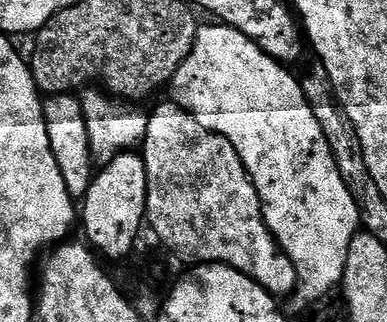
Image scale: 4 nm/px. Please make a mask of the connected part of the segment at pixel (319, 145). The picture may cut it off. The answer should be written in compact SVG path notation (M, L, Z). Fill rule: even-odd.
M201 26L197 30L196 40L186 57L186 61L182 61L182 65L176 70L172 78L170 84L170 92L172 91L172 95L170 95L171 102L191 113L198 121L198 125L202 125L206 129L210 129L214 133L226 137L226 141L230 141L230 145L234 145L238 157L242 157L242 165L252 178L253 185L258 189L262 213L264 214L264 220L270 229L270 233L276 238L278 246L288 254L292 264L296 266L297 284L294 299L297 299L300 303L316 303L319 299L326 298L335 287L337 290L341 286L344 272L349 266L350 241L358 234L362 227L359 211L355 207L354 197L351 195L350 189L347 188L346 181L342 179L342 174L338 171L338 165L335 164L334 154L331 152L330 145L326 143L326 136L322 131L322 126L318 123L317 118L314 117L314 112L303 95L301 80L297 76L292 76L288 72L291 70L285 64L267 55L255 41L250 37L246 37L237 27L215 26Z

